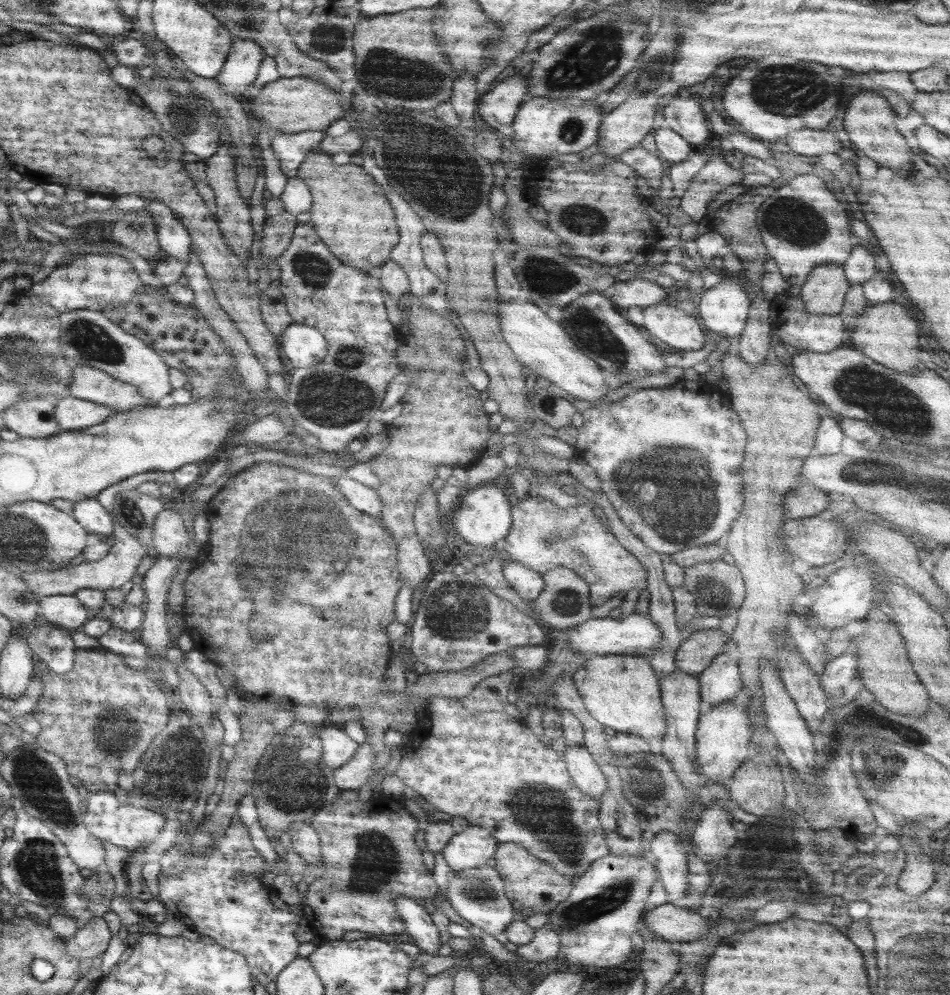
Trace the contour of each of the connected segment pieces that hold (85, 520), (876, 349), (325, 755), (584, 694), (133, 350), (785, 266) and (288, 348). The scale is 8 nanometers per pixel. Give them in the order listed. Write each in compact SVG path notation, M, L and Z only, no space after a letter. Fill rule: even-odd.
M96 498L76 501L71 515L91 538L109 538L113 532L112 514Z
M852 283L844 297L839 312L847 330L847 344L864 353L864 356L886 368L906 374L915 373L918 368L918 322L908 316L908 310L893 301L870 305L863 293L863 285Z
M328 724L325 726L332 726L332 728L320 728L317 732L321 742L321 761L333 771L340 770L356 754L358 744L343 731L342 727Z
M593 655L573 674L586 710L607 730L634 735L648 742L663 736L667 724L661 688L649 659L640 655Z
M90 309L73 310L59 313L59 341L64 356L74 364L86 364L106 372L125 384L132 384L142 398L151 405L157 405L172 392L169 382L169 366L162 357L137 336L128 334L123 328L114 324L102 311Z
M814 174L796 176L790 184L775 189L760 205L757 212L757 229L760 230L768 255L774 258L788 284L802 286L807 274L814 267L827 262L843 266L844 261L854 248L850 241L849 215L844 210L842 202L839 202L834 193L826 188L826 184Z
M292 323L279 338L282 358L295 369L313 367L327 353L327 342L322 333L311 325Z

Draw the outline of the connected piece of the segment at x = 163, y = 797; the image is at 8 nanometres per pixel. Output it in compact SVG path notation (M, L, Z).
M162 687L163 690L169 692L169 704L171 711L167 725L160 731L160 734L154 738L154 742L150 744L148 752L144 752L142 760L139 760L138 768L134 770L134 790L128 794L128 804L132 806L142 806L142 808L152 808L160 814L166 816L174 816L174 812L184 812L191 810L194 806L194 798L198 799L202 792L202 782L206 777L208 770L210 746L205 741L204 729L201 729L179 706L175 701L175 696L171 690Z

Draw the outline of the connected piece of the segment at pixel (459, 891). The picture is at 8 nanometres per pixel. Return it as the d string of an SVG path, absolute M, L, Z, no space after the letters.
M482 864L478 868L468 868L462 872L453 871L452 878L448 882L446 890L446 901L456 914L472 924L472 928L494 937L499 933L504 933L507 926L515 921L515 912L510 900L504 893L504 882L500 874L487 864Z

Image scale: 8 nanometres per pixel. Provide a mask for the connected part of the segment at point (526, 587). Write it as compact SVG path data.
M506 559L503 564L503 575L512 590L515 590L524 602L531 603L544 588L543 575L526 568L523 564Z

